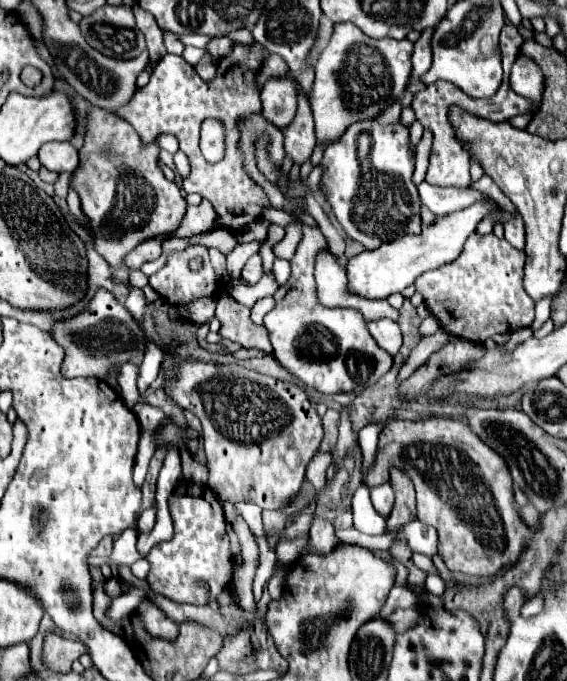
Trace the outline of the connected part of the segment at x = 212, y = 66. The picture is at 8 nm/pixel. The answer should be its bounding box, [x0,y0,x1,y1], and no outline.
[194,55,216,81]

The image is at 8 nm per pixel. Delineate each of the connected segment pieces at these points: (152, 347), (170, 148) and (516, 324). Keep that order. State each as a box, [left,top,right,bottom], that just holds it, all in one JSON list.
[[137,341,163,394],[157,134,179,154],[414,232,534,345]]

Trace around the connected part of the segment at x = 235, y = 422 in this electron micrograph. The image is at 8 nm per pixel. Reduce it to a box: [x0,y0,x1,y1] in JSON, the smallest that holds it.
[162,353,324,509]

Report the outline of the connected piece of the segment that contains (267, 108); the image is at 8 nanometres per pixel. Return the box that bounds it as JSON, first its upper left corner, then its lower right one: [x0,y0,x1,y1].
[262,79,296,129]

